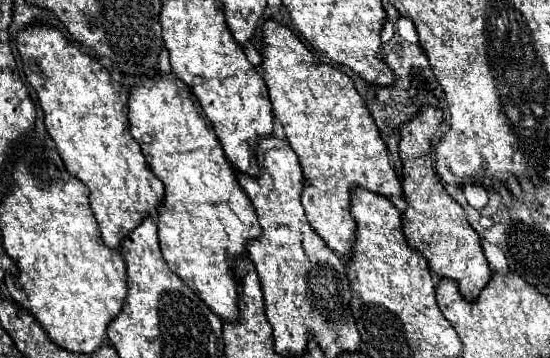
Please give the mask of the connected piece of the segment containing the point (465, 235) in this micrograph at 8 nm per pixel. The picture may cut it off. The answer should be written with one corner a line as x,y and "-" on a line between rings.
423,104
413,120
399,128
399,158
403,162
403,198
407,210
403,212
403,230
411,248
419,250
429,266
441,278
453,278
459,284
461,294
467,300
475,300
491,278
491,268
483,256
479,234
471,228
463,208
445,192
433,160
431,160
431,136
439,130
443,112
437,106

